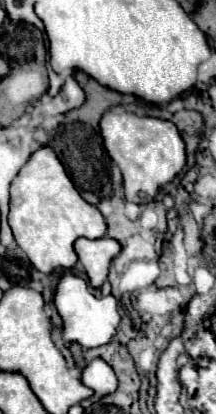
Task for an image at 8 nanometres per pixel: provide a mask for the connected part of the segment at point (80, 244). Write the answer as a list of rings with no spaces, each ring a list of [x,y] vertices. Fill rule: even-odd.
[[[107,235],[95,241],[81,237],[75,241],[75,251],[79,255],[79,263],[85,267],[89,283],[99,289],[107,281],[109,265],[113,257],[121,251],[121,245]]]

